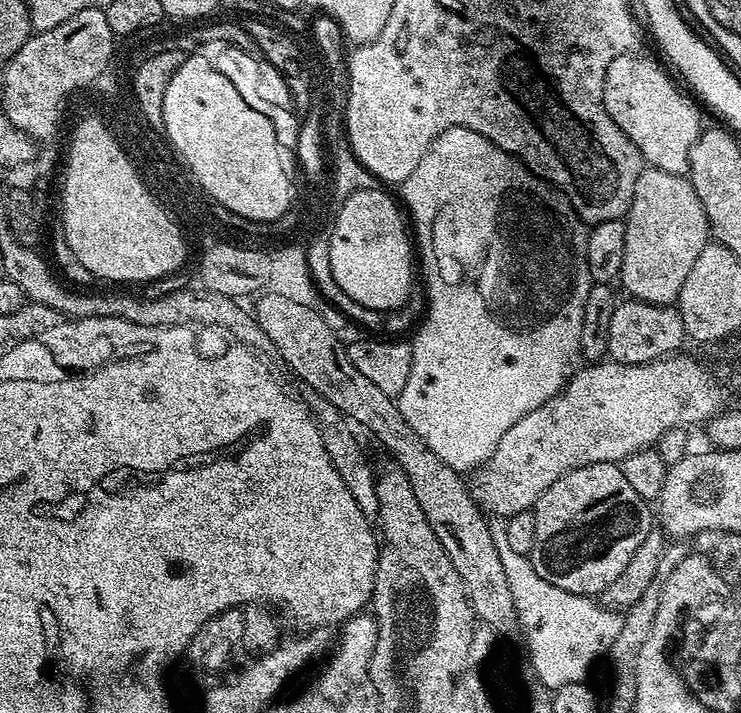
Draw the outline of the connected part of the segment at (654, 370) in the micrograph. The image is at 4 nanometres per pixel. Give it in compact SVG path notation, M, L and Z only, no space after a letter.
M673 354L665 356L659 362L650 364L618 364L615 362L592 362L587 366L581 367L579 371L573 375L568 381L566 387L557 392L555 396L551 396L547 404L538 406L530 414L526 414L522 420L514 422L514 426L510 426L510 430L506 432L500 439L500 445L492 451L489 460L484 461L483 465L475 469L473 480L470 480L470 491L476 504L489 517L500 516L499 518L507 518L531 509L535 501L540 499L540 493L548 489L548 486L555 482L557 476L565 476L567 472L573 468L585 468L597 462L619 462L625 460L630 452L637 452L639 448L652 446L657 443L660 435L666 432L670 427L678 427L680 425L691 425L691 420L707 421L710 414L717 411L716 404L712 401L712 384L708 381L708 376L704 373L704 368L700 364L692 364L691 360L681 354Z

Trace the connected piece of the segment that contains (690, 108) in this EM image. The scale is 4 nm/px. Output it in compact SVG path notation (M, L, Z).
M636 54L610 62L604 79L604 109L634 142L645 165L688 176L690 150L702 131L697 101L687 91L680 92L681 85L664 73L665 65L659 59L632 55Z

